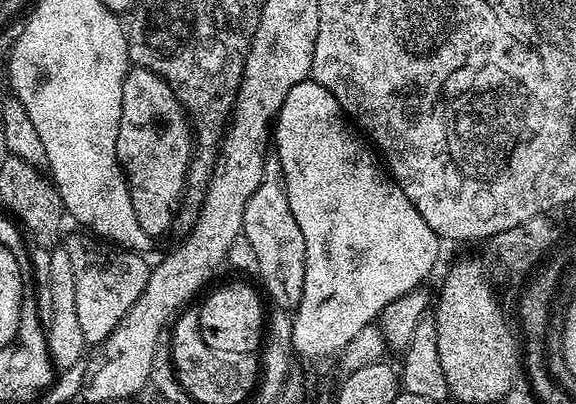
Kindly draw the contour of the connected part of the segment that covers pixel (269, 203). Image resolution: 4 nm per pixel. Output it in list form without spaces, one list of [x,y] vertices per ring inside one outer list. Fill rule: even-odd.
[[[276,159],[265,162],[265,181],[259,183],[255,195],[247,199],[245,214],[241,224],[243,236],[251,243],[255,251],[257,267],[256,276],[261,276],[265,284],[264,292],[273,296],[273,301],[281,309],[296,310],[297,303],[303,295],[305,282],[305,248],[303,231],[291,215],[291,203],[287,203],[285,182],[281,179],[281,163]]]

